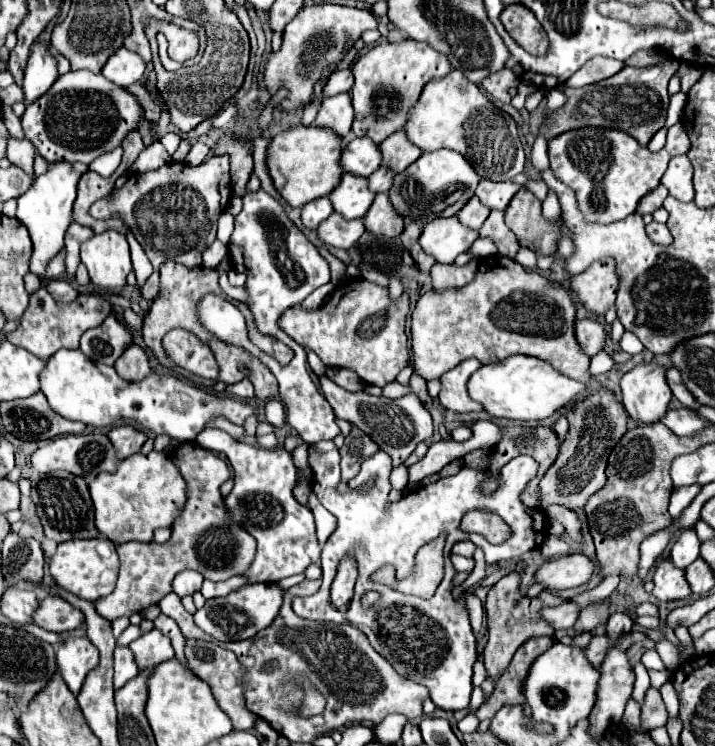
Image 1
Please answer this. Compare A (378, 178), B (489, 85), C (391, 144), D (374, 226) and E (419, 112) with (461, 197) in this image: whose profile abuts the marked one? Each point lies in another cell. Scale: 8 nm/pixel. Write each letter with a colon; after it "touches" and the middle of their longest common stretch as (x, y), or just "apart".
A: touches (392, 183)
B: apart
C: touches (409, 165)
D: touches (394, 209)
E: touches (461, 155)

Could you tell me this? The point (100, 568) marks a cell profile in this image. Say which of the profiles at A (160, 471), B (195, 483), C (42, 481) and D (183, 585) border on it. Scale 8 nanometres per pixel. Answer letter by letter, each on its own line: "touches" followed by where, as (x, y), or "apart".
A: touches (108, 539)
B: touches (117, 576)
C: touches (78, 538)
D: apart

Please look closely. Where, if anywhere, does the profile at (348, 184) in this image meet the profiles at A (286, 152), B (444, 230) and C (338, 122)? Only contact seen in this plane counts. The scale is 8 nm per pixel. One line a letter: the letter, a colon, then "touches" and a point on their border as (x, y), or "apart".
A: touches (336, 185)
B: apart
C: apart

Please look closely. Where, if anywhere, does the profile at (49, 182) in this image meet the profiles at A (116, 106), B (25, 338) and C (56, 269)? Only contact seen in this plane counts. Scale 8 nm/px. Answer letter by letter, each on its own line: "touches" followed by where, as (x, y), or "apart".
A: touches (61, 161)
B: touches (55, 299)
C: touches (48, 266)

